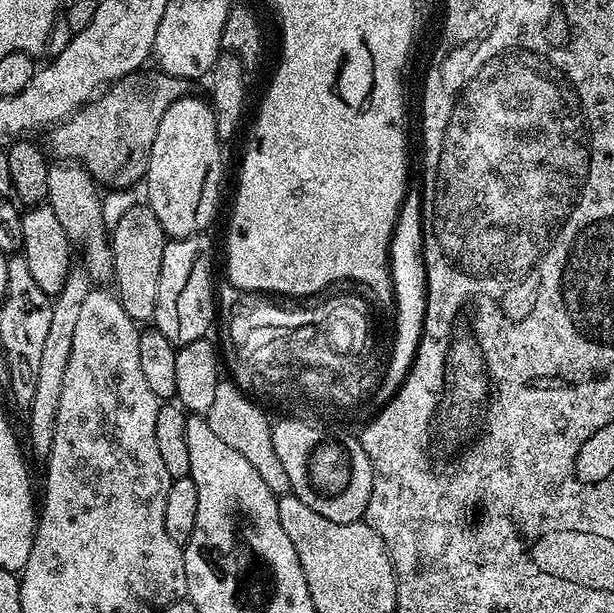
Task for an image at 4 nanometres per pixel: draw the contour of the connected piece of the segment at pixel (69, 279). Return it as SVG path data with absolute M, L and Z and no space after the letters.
M73 265L66 277L66 285L52 299L50 330L42 348L38 368L38 386L34 388L34 401L27 408L28 443L40 461L47 461L54 445L54 425L58 425L58 401L62 397L62 377L66 377L66 364L70 362L70 348L74 345L74 329L86 297L94 290L94 280L83 265Z

